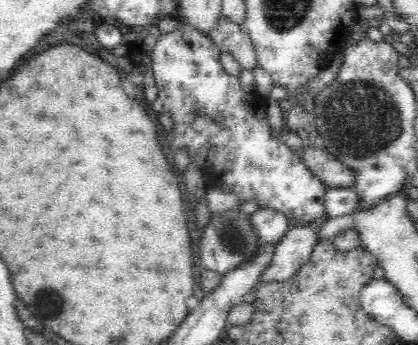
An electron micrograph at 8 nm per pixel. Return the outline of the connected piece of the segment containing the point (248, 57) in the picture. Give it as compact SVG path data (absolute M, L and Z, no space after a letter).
M222 16L208 37L222 53L232 54L244 70L254 70L258 66L254 45L243 26L234 24Z

